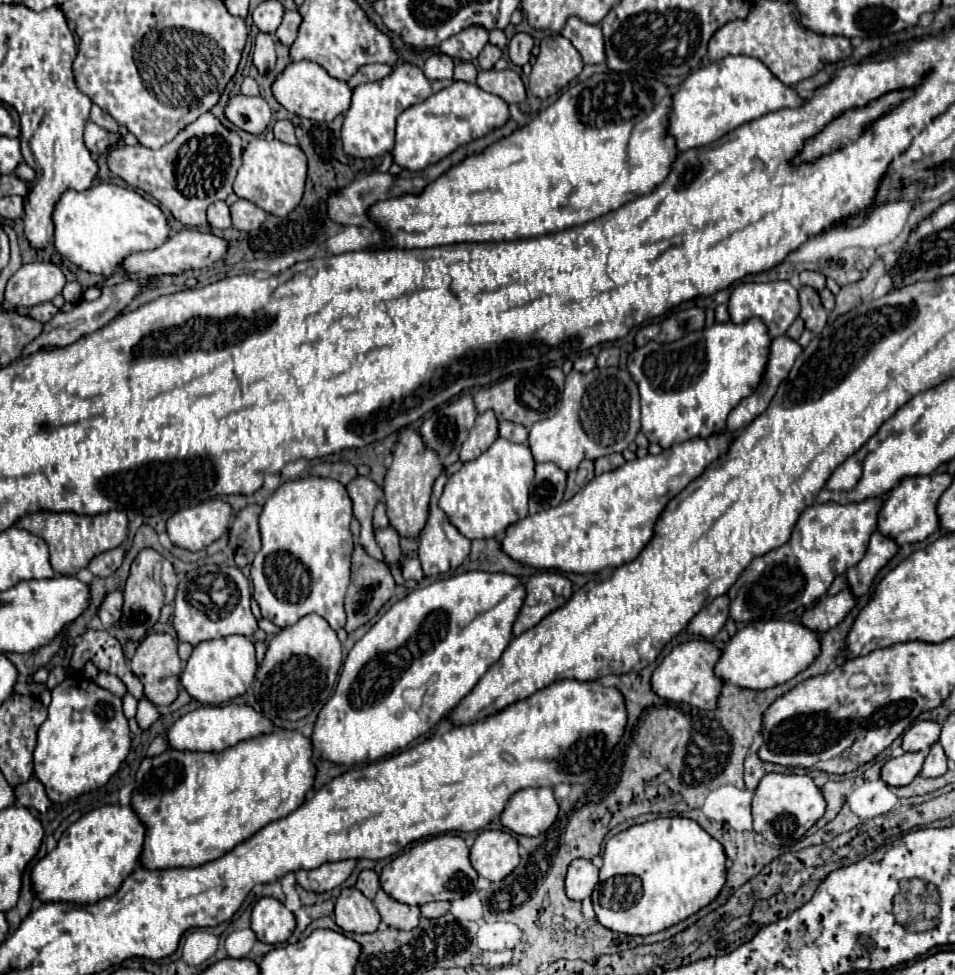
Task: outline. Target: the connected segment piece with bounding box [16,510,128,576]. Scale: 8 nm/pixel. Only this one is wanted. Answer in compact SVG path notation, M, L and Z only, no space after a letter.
M110 510L104 514L96 514L96 516L80 516L80 514L72 514L72 512L32 512L22 516L16 522L16 528L28 530L40 538L46 540L48 548L50 548L50 564L58 574L64 576L76 576L82 568L88 566L88 562L106 552L112 550L116 546L120 546L126 536L128 536L128 518L122 510Z

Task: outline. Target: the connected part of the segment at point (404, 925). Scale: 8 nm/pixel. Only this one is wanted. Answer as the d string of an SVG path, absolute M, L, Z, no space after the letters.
M380 890L374 898L374 904L382 916L382 920L396 930L414 930L420 922L420 908L396 902L384 890Z

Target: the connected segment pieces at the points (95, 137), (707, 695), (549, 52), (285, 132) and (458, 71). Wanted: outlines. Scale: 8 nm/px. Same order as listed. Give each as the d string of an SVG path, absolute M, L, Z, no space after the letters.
M86 122L86 132L84 132L84 140L86 140L86 146L88 146L88 150L94 154L94 158L98 158L100 156L100 150L98 150L98 142L100 140L104 140L104 138L108 138L108 132L104 130L104 128L100 128L100 126L96 126L94 122Z
M690 640L676 646L654 670L652 690L664 700L686 702L690 706L708 710L716 706L716 698L722 688L722 680L714 676L714 664L720 658L720 650L706 640Z
M560 34L546 36L540 42L540 54L532 64L530 74L530 92L538 98L548 98L558 94L582 72L584 62L580 52Z
M278 120L274 124L274 136L284 144L298 144L298 138L290 120Z
M460 62L454 68L454 80L462 80L462 82L476 82L476 66L472 62Z

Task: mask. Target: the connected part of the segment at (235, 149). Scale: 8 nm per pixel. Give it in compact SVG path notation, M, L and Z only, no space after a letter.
M210 112L202 114L196 122L188 124L172 142L164 144L158 150L146 148L142 144L126 146L124 142L120 142L108 156L108 168L114 176L120 176L132 188L140 188L142 192L150 194L164 208L168 208L172 212L172 216L184 226L208 226L206 208L212 202L226 200L232 194L232 184L234 184L240 164L242 164L242 140L240 140L238 132L224 128Z

